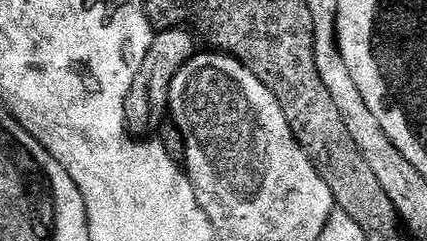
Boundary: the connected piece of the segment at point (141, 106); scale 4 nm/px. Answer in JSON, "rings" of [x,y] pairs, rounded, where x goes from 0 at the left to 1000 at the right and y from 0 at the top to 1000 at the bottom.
{"rings":[[[410,108],[400,124],[365,137],[340,232],[340,266],[330,266],[330,299],[321,299],[321,332],[311,340],[311,365],[297,402],[297,519],[309,544],[328,548],[361,490],[379,494],[393,469],[400,353],[415,299],[424,299],[424,282],[433,282],[433,266],[443,266],[443,249],[452,249],[468,207],[468,162],[445,120]]]}

